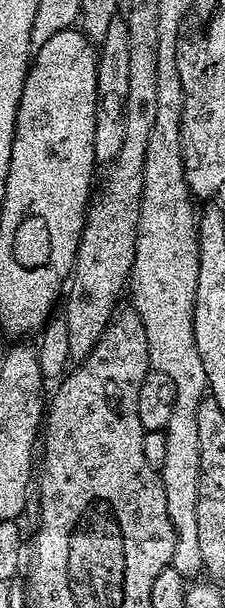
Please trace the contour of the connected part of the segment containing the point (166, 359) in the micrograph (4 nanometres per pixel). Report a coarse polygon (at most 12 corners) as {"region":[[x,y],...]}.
{"region":[[162,35],[127,292],[175,382],[159,469],[171,567],[202,571],[197,216],[181,157],[177,42]]}

